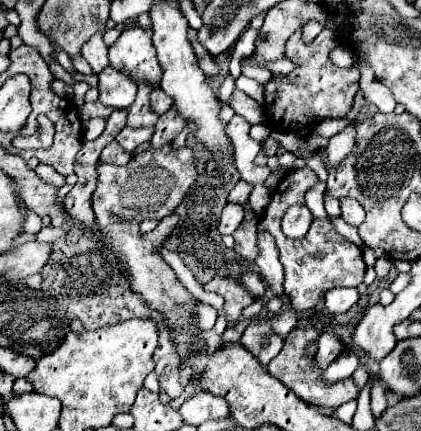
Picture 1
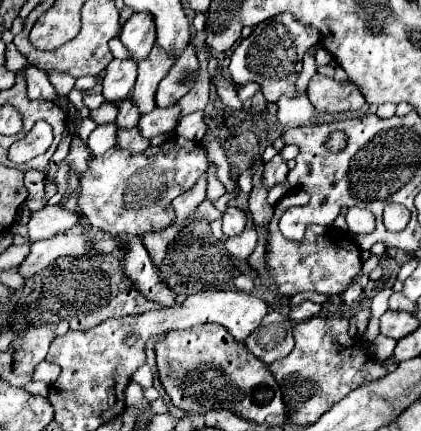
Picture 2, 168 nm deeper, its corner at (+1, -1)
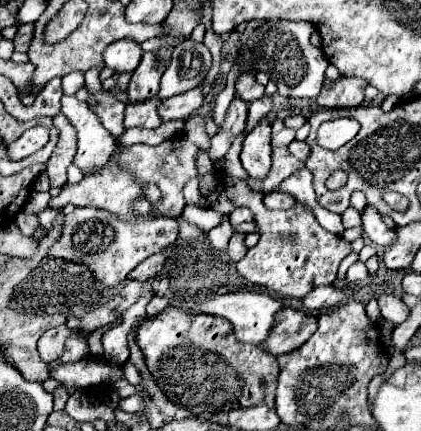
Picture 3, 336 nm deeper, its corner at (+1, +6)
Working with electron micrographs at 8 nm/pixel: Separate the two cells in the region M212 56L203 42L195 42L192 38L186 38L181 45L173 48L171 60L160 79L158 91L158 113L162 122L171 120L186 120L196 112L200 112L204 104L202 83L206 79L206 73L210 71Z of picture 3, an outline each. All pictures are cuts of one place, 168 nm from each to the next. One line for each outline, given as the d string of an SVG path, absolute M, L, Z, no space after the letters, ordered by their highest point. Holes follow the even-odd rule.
M186 38L173 48L171 60L160 79L158 97L160 100L169 99L201 86L211 65L211 52L205 44Z
M197 86L179 95L158 102L158 113L162 122L186 120L196 112L200 112L204 104L203 89Z

